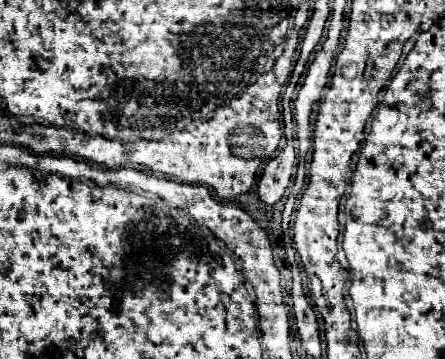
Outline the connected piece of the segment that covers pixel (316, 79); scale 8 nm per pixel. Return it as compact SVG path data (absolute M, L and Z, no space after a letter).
M334 25L330 29L330 37L326 37L322 49L316 53L312 65L308 67L308 73L304 77L304 83L298 91L298 97L294 101L294 111L296 111L296 125L298 125L298 139L302 147L302 155L308 151L310 147L310 119L312 119L312 111L316 107L316 103L322 97L322 91L328 83L328 73L334 61L334 53L338 49L338 39L340 39L340 31L342 25Z

